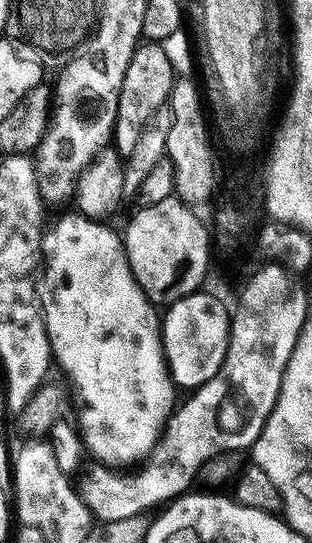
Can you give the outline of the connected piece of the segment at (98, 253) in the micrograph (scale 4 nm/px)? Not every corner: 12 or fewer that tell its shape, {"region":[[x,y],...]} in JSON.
{"region":[[42,235],[54,365],[98,465],[142,463],[177,406],[122,237]]}

